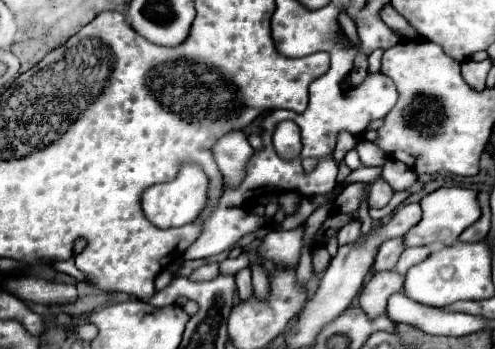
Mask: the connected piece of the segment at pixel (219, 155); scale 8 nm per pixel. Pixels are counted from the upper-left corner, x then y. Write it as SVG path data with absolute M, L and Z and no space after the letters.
M239 130L229 132L223 138L219 138L219 142L213 148L213 156L223 174L225 186L233 188L243 182L245 170L247 170L247 164L249 164L253 152L255 150L247 142L247 136Z

